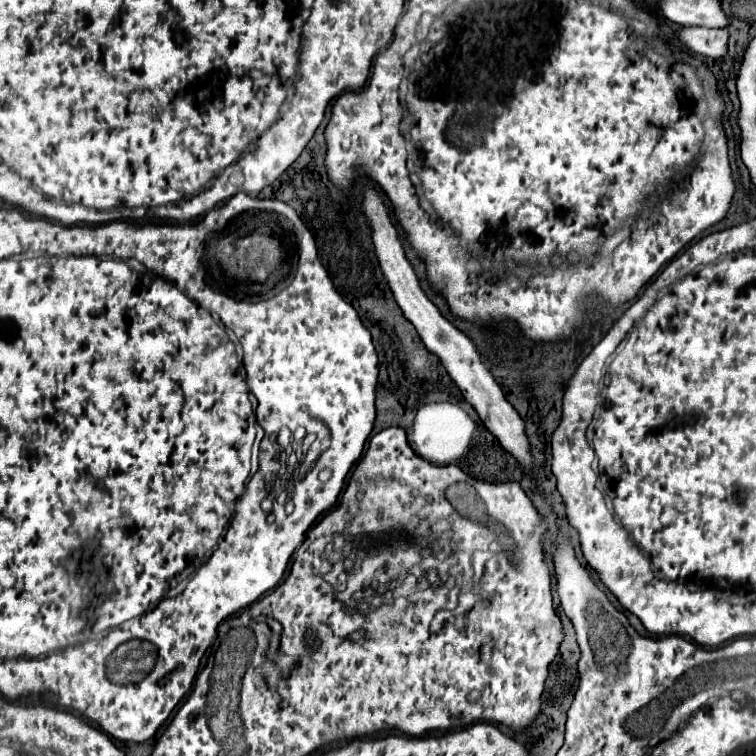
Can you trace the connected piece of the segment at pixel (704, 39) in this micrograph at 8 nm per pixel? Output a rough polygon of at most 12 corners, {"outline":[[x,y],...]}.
{"outline":[[684,27],[678,39],[710,59],[728,55],[728,31]]}

